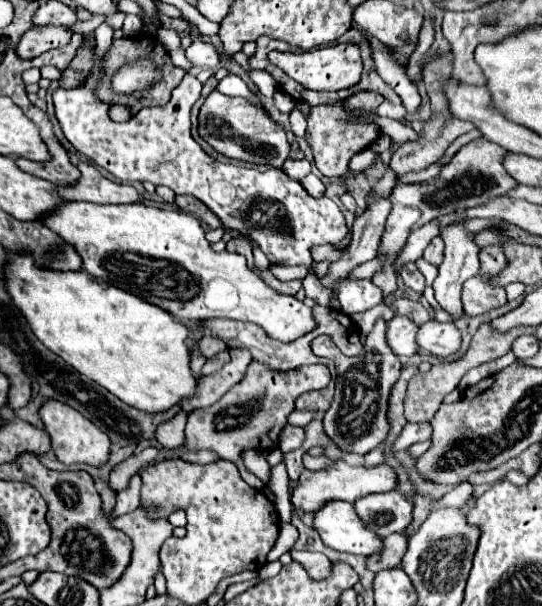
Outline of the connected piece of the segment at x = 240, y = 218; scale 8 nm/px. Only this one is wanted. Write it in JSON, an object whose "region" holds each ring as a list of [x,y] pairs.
{"region":[[[103,22],[95,30],[95,40],[97,60],[85,82],[71,90],[59,88],[53,94],[55,116],[61,130],[79,154],[123,182],[151,182],[155,186],[169,186],[175,194],[195,196],[221,220],[225,228],[237,230],[241,236],[253,240],[271,264],[303,264],[311,268],[315,264],[311,258],[313,246],[339,244],[347,236],[345,218],[339,206],[327,196],[309,196],[305,188],[291,180],[281,168],[259,172],[245,166],[217,162],[203,152],[191,136],[189,120],[189,110],[199,98],[203,84],[189,72],[173,90],[165,106],[141,108],[131,120],[121,124],[113,122],[109,118],[109,106],[97,98],[97,86],[101,76],[105,76],[105,58],[113,44],[113,28]]]}

